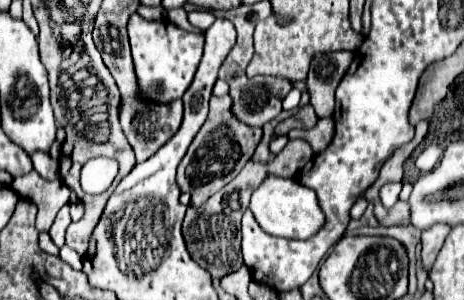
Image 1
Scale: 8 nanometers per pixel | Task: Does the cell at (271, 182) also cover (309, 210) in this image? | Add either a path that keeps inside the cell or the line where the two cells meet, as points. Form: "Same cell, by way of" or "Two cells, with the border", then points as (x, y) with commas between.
Same cell, by way of (277, 191)

